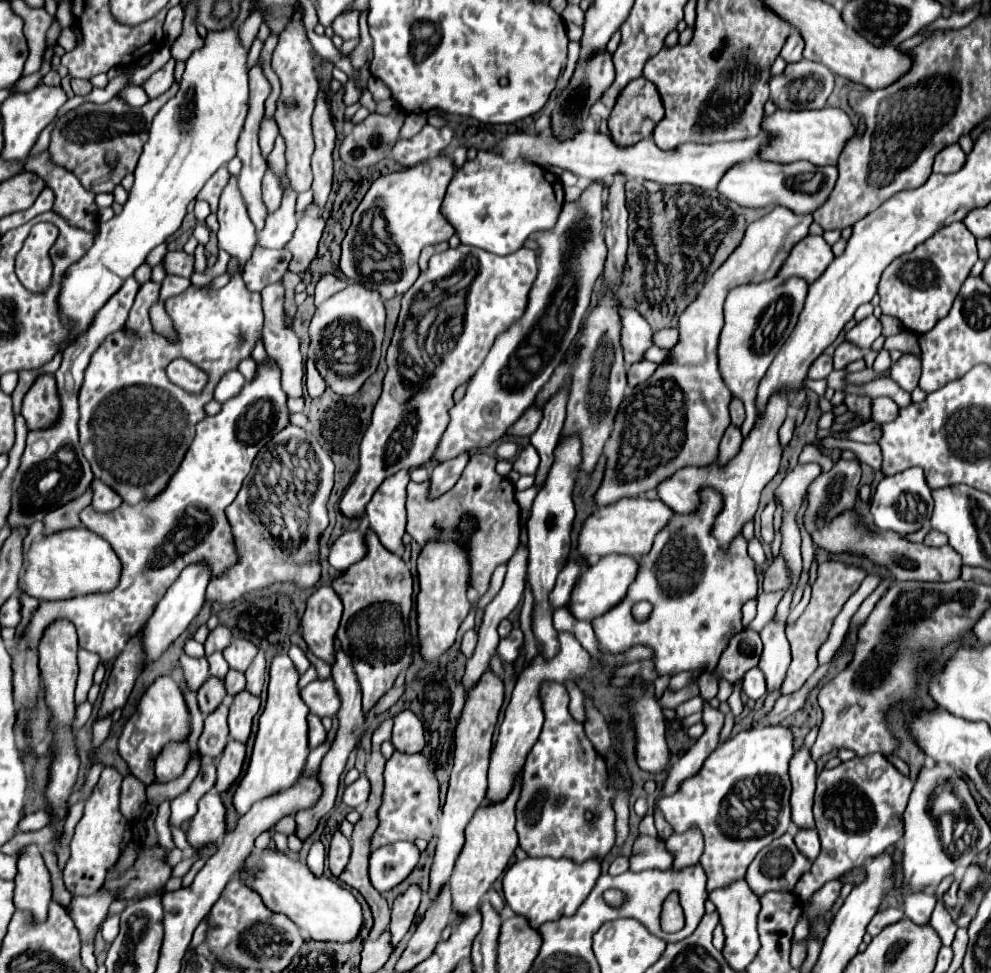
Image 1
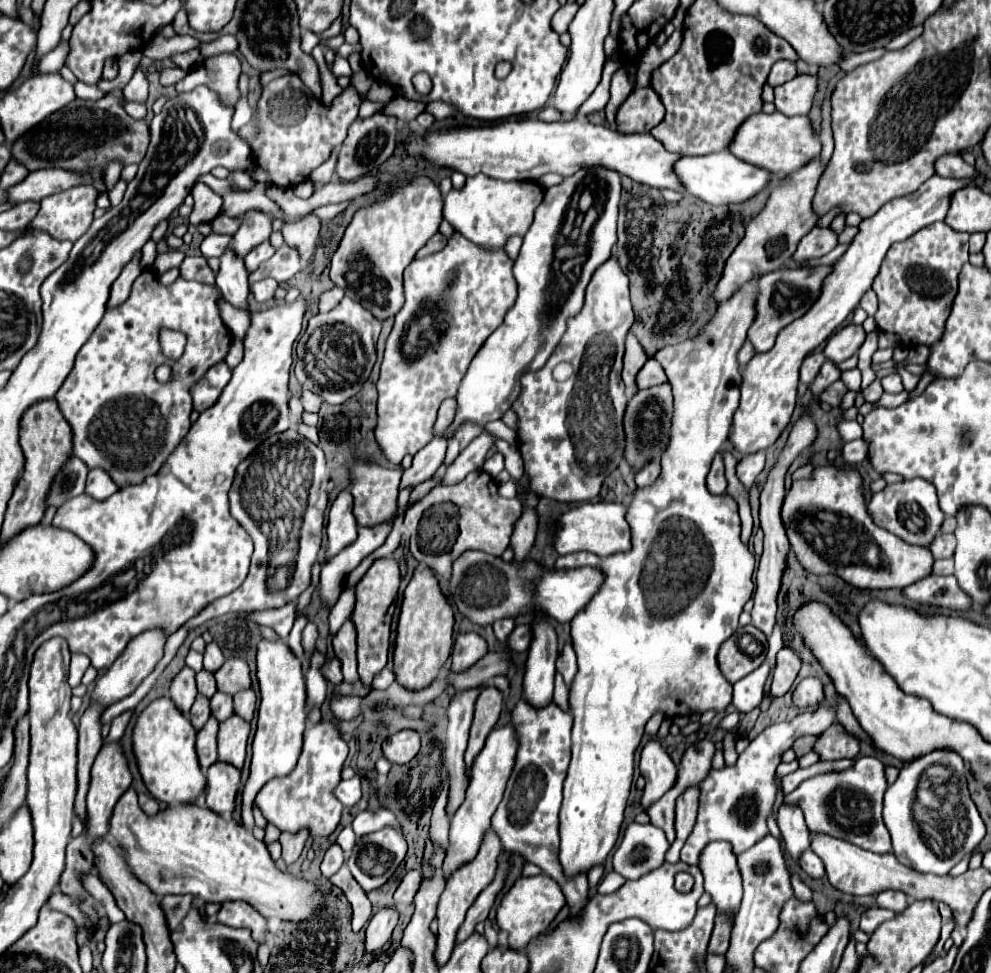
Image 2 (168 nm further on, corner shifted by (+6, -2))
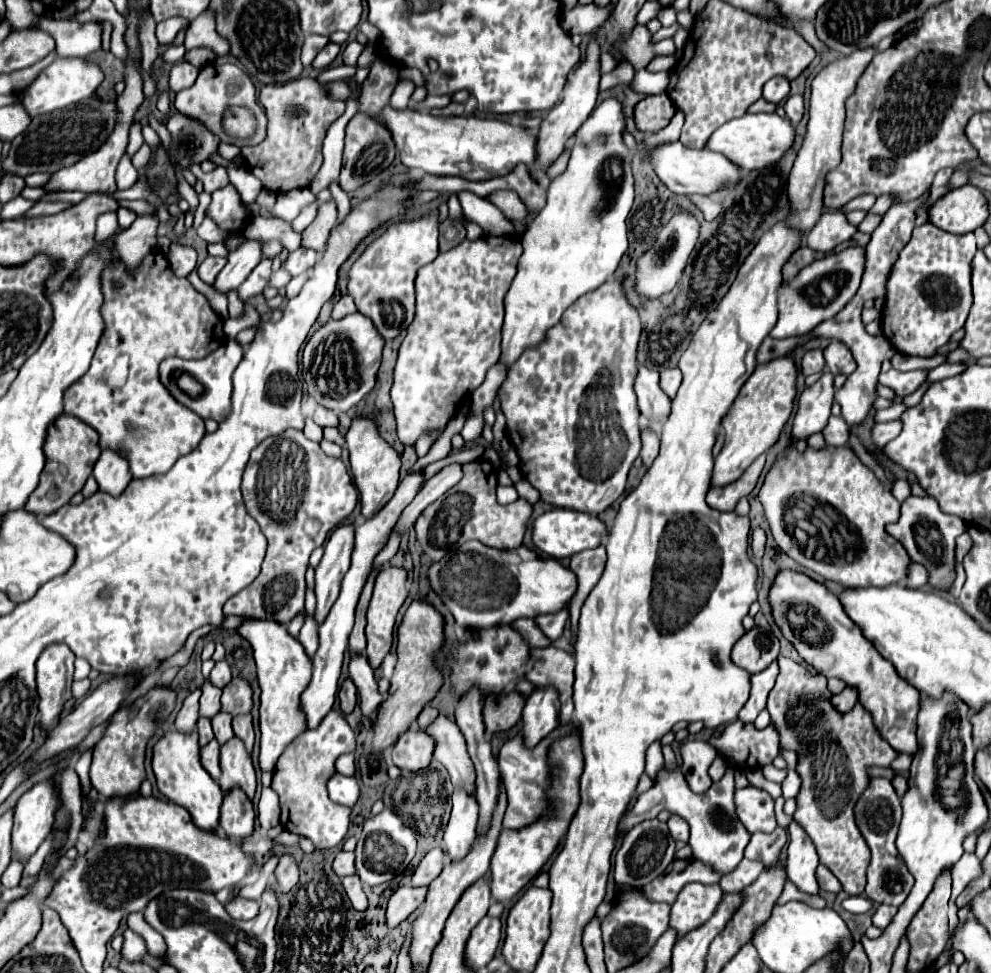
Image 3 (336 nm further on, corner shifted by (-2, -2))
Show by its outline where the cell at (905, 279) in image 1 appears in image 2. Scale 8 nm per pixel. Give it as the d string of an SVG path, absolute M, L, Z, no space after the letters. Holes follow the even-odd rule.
M935 222L921 228L909 240L897 242L889 248L881 264L881 272L873 284L879 298L875 320L881 332L901 336L903 346L931 346L937 338L941 338L951 310L949 306L957 294L957 276L969 258L967 240L969 234L955 232L945 222Z

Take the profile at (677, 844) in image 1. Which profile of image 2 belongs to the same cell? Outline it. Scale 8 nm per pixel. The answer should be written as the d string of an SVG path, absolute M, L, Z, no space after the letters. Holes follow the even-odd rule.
M693 786L677 798L677 820L675 820L677 838L667 852L667 862L679 860L679 852L681 852L683 844L689 838L689 834L693 832L693 826L697 820L697 796L699 796L699 790L697 790L697 786Z

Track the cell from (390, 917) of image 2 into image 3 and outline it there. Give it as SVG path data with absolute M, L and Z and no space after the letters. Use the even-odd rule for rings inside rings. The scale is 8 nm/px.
M401 886L389 900L387 906L387 926L395 928L399 922L407 920L409 914L419 908L425 902L427 888L413 888L413 886Z

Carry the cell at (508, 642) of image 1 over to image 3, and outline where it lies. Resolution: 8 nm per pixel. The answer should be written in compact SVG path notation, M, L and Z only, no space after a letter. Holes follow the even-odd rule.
M565 606L565 610L559 610L557 614L541 614L537 618L537 624L547 638L557 640L563 634L567 620L569 620L569 606Z

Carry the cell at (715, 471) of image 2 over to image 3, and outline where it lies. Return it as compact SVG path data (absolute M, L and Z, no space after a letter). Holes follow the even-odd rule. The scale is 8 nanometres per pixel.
M766 455L759 456L743 473L743 476L723 488L713 488L707 492L707 504L713 508L713 510L719 510L719 512L733 512L733 508L737 506L739 498L747 496L755 484L757 484L757 478L760 477L763 467L766 462Z

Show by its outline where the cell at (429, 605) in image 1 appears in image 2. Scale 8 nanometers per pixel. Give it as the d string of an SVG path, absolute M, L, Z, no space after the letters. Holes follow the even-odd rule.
M415 570L409 586L405 588L403 606L399 614L397 624L397 644L393 652L393 672L397 680L409 688L419 690L429 686L445 660L451 654L453 646L453 626L455 626L455 614L447 598L441 594L439 580L435 578L433 570Z

